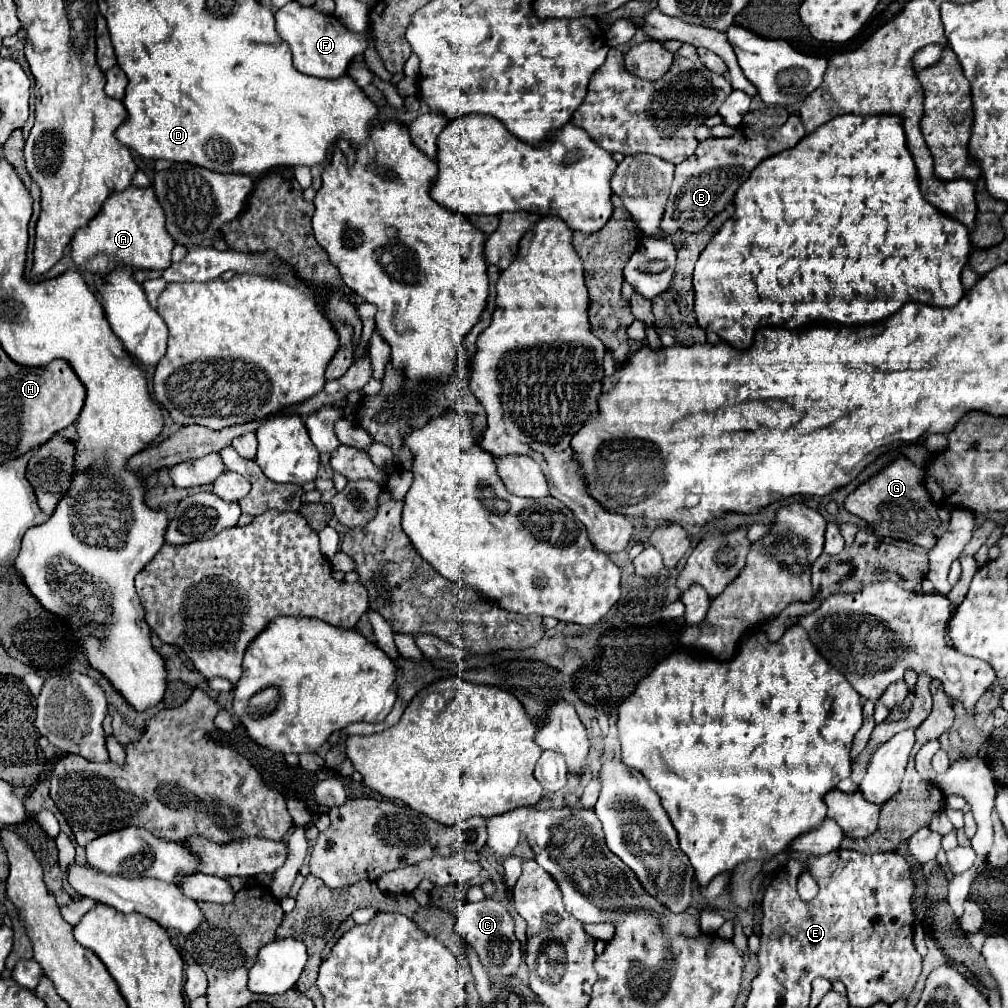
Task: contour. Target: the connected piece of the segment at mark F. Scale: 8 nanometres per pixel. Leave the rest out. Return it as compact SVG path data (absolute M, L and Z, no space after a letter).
M290 1L276 13L276 31L290 45L294 55L294 67L310 77L318 79L338 79L346 75L350 61L356 55L362 55L368 47L366 33L354 33L346 29L340 21L332 25L334 17L316 11L314 7L302 7L296 1Z

